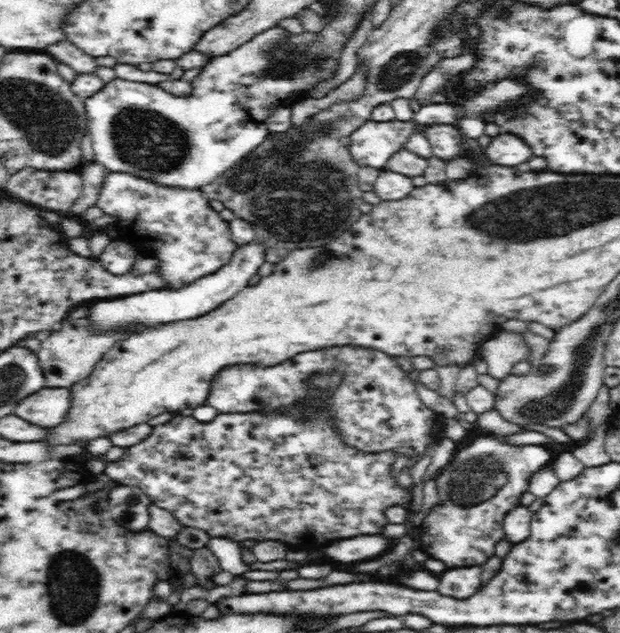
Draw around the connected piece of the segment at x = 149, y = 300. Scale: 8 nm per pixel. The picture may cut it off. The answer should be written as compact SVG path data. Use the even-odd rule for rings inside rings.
M246 242L246 245L238 245L228 264L225 264L218 272L209 274L194 282L192 286L186 286L182 290L150 290L144 294L132 294L122 300L110 300L100 304L91 303L90 310L91 327L94 330L110 330L110 328L122 328L122 326L136 326L138 330L152 328L156 324L166 324L166 322L176 322L176 320L188 320L188 318L198 318L220 304L234 298L240 290L249 285L250 278L258 274L258 269L265 262L265 248L256 242Z

